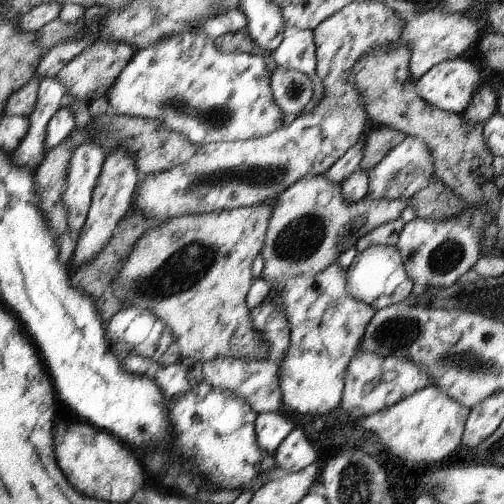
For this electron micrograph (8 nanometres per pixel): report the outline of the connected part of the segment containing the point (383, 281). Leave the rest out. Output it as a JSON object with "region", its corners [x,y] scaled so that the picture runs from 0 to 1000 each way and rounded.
{"region":[[[784,486],[734,488],[694,514],[687,536],[690,585],[706,597],[736,605],[748,617],[808,597],[825,571],[821,560],[810,552],[798,508]]]}

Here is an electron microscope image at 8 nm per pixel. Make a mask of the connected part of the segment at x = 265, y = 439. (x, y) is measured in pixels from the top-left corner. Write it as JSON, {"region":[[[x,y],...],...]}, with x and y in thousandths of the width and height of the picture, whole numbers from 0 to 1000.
{"region":[[[552,817],[514,821],[506,835],[506,857],[512,861],[508,873],[516,893],[544,905],[548,889],[563,877],[563,869],[583,851],[585,845],[579,835],[556,825]]]}

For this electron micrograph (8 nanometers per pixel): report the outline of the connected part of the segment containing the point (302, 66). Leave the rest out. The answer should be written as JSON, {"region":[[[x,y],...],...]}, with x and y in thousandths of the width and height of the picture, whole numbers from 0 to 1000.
{"region":[[[599,60],[581,71],[563,73],[560,85],[536,115],[548,123],[550,131],[571,135],[571,139],[591,139],[617,155],[623,169],[623,202],[635,202],[643,190],[643,167],[627,143],[631,121],[625,113],[625,71],[619,60]]]}

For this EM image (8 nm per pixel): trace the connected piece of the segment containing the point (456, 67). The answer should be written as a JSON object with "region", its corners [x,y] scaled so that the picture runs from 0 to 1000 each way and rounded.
{"region":[[[909,113],[859,133],[829,159],[825,179],[863,214],[915,226],[960,161],[944,127]]]}

